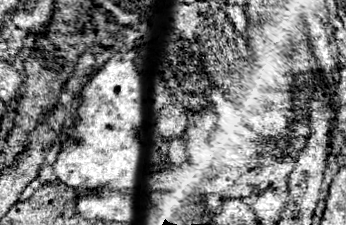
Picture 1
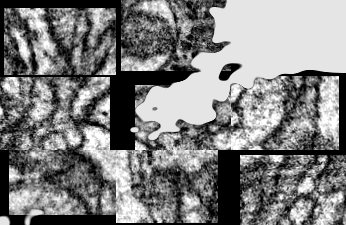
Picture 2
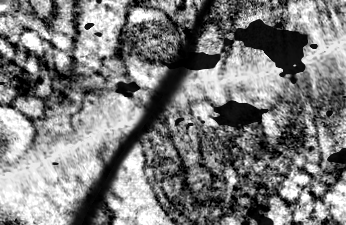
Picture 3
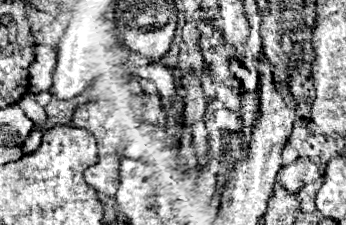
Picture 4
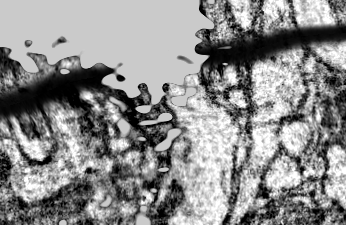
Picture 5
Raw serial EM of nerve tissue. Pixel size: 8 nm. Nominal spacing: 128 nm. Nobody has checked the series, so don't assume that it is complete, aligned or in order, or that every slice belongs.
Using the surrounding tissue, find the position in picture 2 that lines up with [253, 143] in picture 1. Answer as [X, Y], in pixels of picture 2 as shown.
[285, 164]

